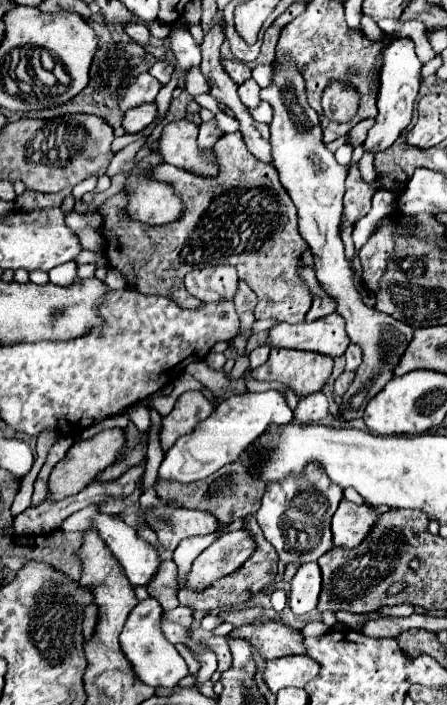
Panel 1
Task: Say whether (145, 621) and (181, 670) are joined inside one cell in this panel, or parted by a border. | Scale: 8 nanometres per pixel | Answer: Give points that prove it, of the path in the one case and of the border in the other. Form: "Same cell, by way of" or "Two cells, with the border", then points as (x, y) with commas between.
Same cell, by way of (158, 646)

